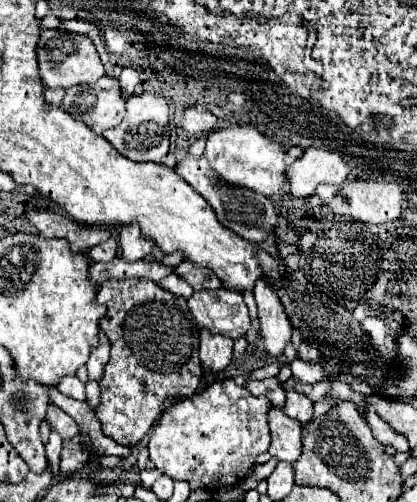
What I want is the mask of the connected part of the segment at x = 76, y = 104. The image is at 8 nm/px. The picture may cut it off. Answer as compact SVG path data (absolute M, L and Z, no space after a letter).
M101 77L91 85L75 85L67 89L63 109L75 119L85 121L95 133L105 133L125 117L125 99L115 77Z

